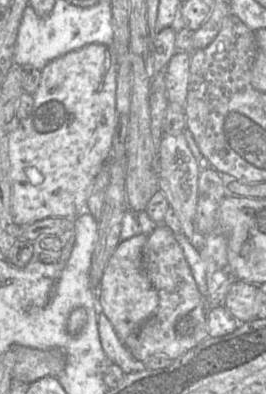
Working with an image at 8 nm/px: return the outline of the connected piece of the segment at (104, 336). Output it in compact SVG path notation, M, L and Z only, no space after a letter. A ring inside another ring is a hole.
M103 310L98 315L98 329L102 348L107 357L118 365L124 374L144 369L143 362L134 358L129 349L118 337L113 325L108 320Z

